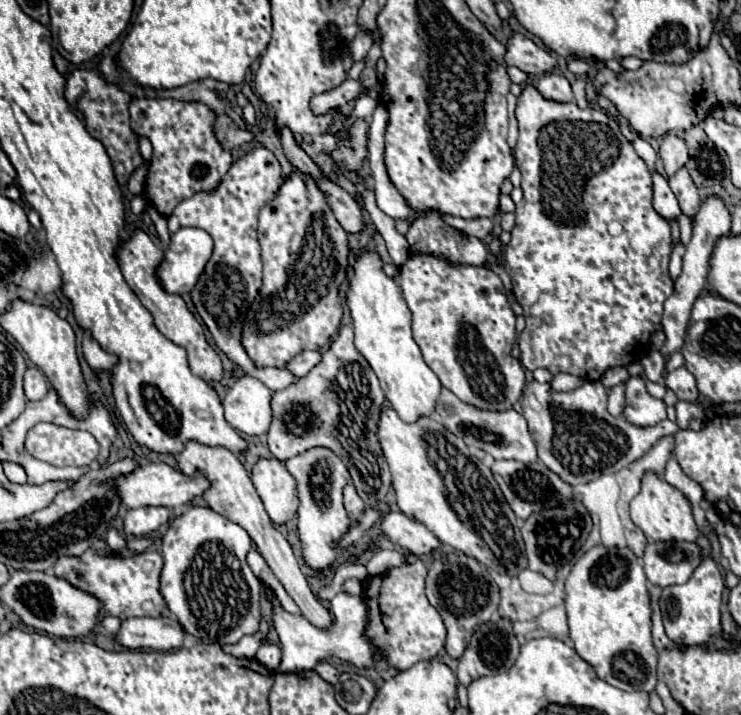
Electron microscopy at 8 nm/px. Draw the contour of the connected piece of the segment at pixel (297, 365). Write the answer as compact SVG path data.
M300 352L294 360L290 360L286 364L286 368L294 374L294 376L306 376L306 372L310 372L310 368L314 368L314 364L318 364L318 360L322 360L320 352Z

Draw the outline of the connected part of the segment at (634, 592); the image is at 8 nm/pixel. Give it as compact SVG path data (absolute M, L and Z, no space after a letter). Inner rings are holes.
M596 546L588 550L566 578L566 612L574 650L596 674L626 692L652 692L658 654L652 644L650 596L640 560L628 548Z

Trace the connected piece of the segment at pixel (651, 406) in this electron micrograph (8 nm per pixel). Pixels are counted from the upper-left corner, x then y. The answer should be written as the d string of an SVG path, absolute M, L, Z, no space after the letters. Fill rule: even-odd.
M632 376L626 382L624 418L636 426L654 426L666 418L664 400L652 398L648 394L644 376Z

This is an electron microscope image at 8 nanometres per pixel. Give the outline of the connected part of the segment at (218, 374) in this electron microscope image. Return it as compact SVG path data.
M142 230L132 232L130 240L122 242L120 250L118 250L118 262L120 262L120 268L122 268L124 280L136 292L136 296L142 302L142 306L152 314L154 326L166 338L170 338L172 342L176 342L176 344L180 344L180 346L186 348L190 370L196 376L204 378L206 382L220 380L222 378L222 362L220 362L220 356L216 354L216 350L208 344L208 340L204 336L202 324L194 318L194 314L188 310L186 302L178 294L170 294L170 292L166 292L162 288L162 284L160 284L160 280L156 276L158 264L162 264L162 256L164 256L164 250L160 250L158 246L154 246L154 242L148 238L148 234L144 234Z

